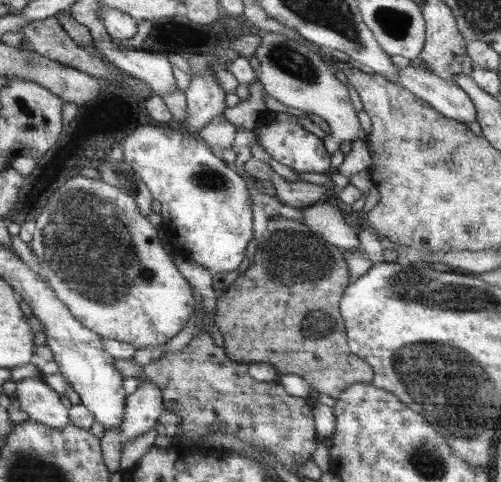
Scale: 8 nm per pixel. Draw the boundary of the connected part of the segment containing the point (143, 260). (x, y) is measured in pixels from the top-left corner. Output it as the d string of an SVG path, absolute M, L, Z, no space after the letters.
M77 175L71 177L62 187L59 187L53 196L45 203L42 212L35 220L35 230L32 233L32 240L29 243L33 255L39 258L39 273L47 280L52 288L56 291L57 297L61 299L72 310L72 313L88 326L89 329L99 333L105 339L115 339L115 341L123 341L123 343L131 343L135 349L145 349L145 347L155 347L164 345L172 337L175 337L189 321L189 317L195 311L195 299L193 299L193 291L191 284L179 273L171 255L163 249L163 245L157 239L157 229L151 225L151 221L137 209L137 201L131 194L123 193L117 186L108 185L97 179L88 179Z

